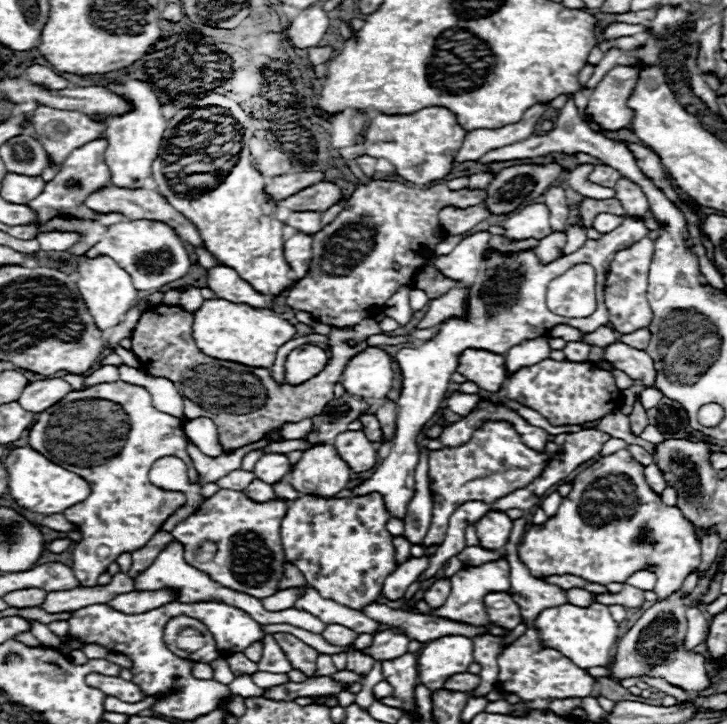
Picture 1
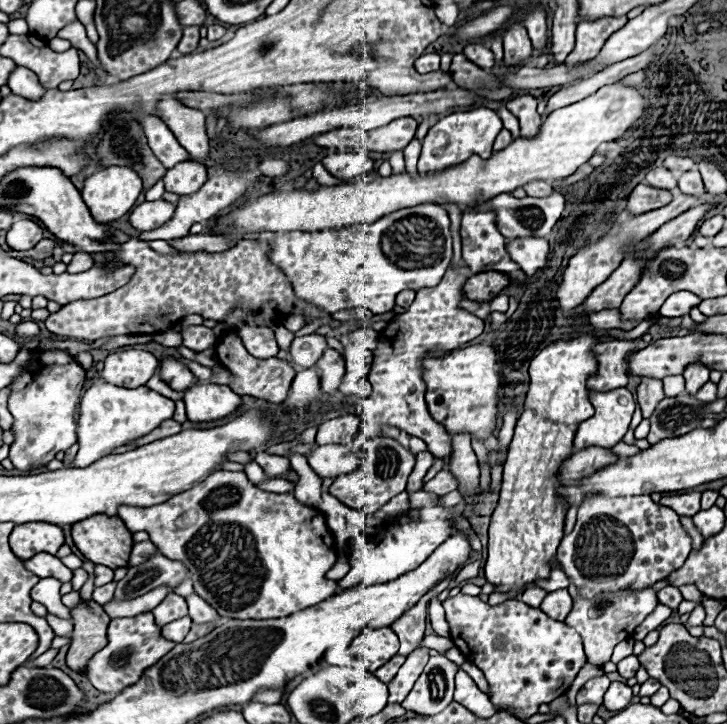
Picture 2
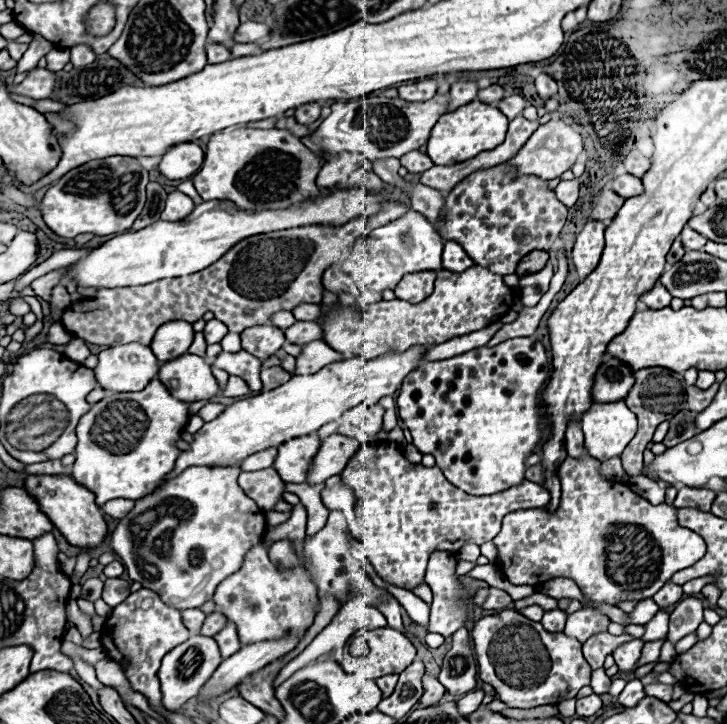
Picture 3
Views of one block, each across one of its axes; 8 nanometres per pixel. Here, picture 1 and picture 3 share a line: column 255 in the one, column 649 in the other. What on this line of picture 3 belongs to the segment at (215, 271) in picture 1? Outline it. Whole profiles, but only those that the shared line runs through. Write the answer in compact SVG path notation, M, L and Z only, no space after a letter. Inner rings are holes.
M658 282L652 286L652 290L648 290L648 292L644 292L644 294L640 296L640 304L646 306L646 308L664 308L664 306L670 304L670 300L672 300L672 296L670 296L668 290L666 290L662 284L658 284Z

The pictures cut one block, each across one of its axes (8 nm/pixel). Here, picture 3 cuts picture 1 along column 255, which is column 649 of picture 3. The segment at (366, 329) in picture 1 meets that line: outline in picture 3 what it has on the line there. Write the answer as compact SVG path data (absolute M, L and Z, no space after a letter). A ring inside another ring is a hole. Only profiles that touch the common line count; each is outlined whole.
M642 368L634 372L634 386L628 392L628 396L624 398L624 402L628 404L628 408L632 408L632 412L638 416L638 434L632 438L632 442L628 444L628 448L622 452L622 466L624 472L628 476L640 476L642 474L642 452L646 450L646 446L652 442L652 436L658 428L658 424L662 424L664 420L672 420L672 416L680 410L686 408L686 390L684 390L684 378L678 372L672 372L668 368Z

